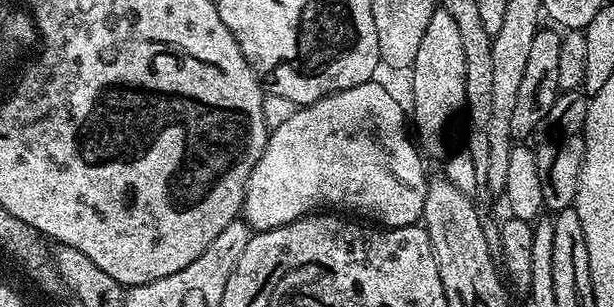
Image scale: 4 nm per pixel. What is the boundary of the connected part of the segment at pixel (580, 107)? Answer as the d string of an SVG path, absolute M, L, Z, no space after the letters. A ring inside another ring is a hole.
M580 90L561 91L555 105L551 105L551 113L547 113L532 136L531 146L539 165L539 181L543 181L543 201L550 212L559 212L577 202L588 108L589 99Z

